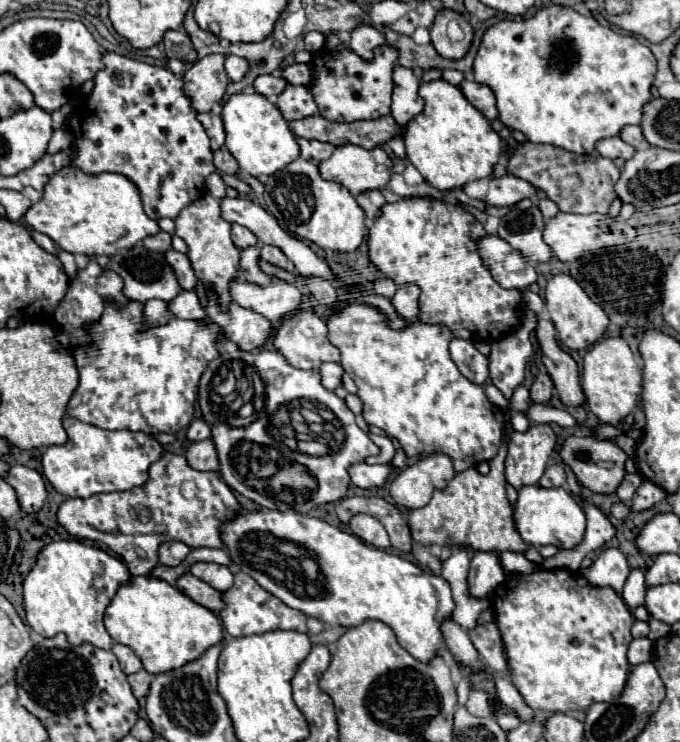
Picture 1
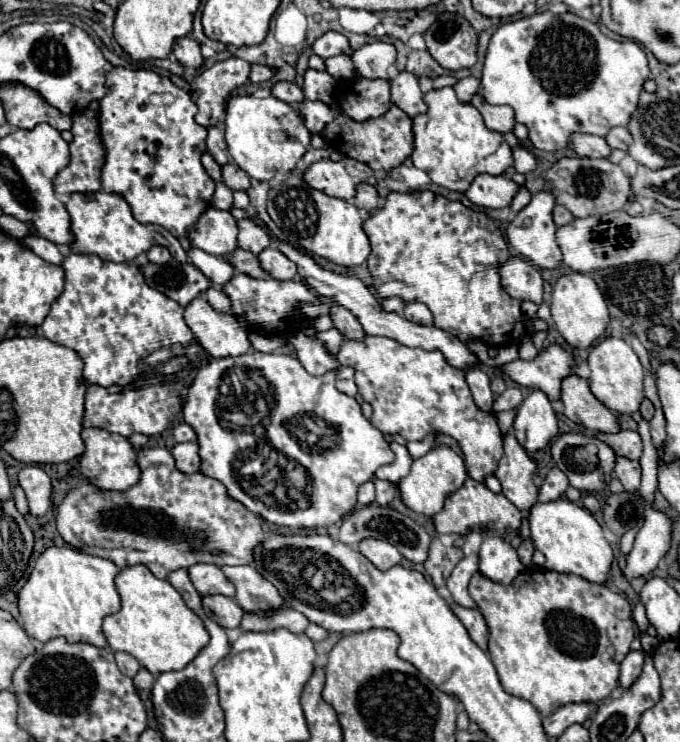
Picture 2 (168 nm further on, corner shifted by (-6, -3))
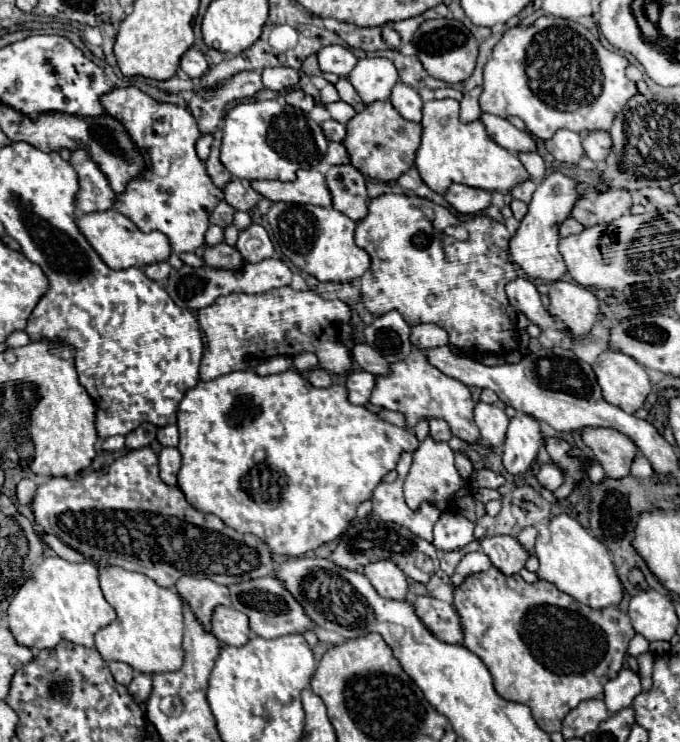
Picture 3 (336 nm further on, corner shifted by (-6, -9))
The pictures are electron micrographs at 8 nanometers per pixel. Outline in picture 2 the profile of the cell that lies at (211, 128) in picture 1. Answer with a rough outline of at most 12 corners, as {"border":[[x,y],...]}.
{"border":[[209,127],[207,151],[219,165],[229,161],[223,133]]}

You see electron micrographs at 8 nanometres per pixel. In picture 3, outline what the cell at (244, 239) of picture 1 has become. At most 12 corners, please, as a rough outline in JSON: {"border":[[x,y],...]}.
{"border":[[259,223],[243,229],[235,247],[249,263],[273,255]]}

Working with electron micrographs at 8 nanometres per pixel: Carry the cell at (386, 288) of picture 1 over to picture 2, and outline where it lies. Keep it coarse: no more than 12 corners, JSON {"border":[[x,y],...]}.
{"border":[[399,297],[383,299],[381,309],[403,313],[405,303]]}

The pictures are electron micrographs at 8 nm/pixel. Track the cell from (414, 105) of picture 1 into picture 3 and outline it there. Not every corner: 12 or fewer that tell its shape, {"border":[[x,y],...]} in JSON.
{"border":[[397,83],[389,97],[407,121],[421,121],[419,93]]}

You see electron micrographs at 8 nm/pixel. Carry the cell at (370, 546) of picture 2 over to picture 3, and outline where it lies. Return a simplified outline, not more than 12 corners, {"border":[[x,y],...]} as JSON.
{"border":[[395,563],[365,565],[379,595],[407,597],[407,577]]}

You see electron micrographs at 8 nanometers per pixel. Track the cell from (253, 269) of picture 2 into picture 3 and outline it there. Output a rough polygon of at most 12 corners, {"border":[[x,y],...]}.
{"border":[[227,243],[205,247],[209,267],[243,269],[241,253]]}

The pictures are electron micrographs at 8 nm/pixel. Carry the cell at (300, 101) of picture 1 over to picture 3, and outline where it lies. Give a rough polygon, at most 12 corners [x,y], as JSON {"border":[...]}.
{"border":[[335,119],[323,121],[321,129],[329,141],[345,139],[345,125]]}

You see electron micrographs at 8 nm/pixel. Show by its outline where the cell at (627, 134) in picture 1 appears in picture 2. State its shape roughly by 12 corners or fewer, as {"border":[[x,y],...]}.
{"border":[[613,127],[605,135],[611,149],[627,149],[631,133]]}

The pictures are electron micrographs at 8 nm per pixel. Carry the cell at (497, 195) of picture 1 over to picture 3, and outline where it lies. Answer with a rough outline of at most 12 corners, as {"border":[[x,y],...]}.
{"border":[[469,185],[449,187],[445,199],[463,215],[491,205],[491,193]]}

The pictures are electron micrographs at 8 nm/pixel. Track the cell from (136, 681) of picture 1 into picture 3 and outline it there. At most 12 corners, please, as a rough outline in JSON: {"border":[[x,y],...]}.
{"border":[[137,673],[127,687],[143,705],[151,695],[151,675]]}

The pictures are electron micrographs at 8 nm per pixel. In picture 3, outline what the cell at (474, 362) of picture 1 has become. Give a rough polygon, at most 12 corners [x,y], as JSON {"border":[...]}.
{"border":[[475,403],[481,437],[499,447],[509,419],[503,409]]}

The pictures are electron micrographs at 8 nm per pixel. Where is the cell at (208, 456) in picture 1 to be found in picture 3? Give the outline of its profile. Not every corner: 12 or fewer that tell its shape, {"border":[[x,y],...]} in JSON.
{"border":[[175,447],[159,453],[161,479],[177,485],[181,453]]}

